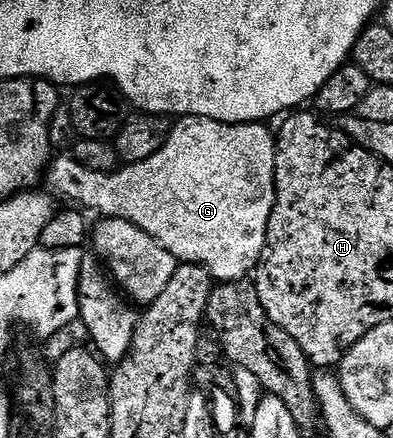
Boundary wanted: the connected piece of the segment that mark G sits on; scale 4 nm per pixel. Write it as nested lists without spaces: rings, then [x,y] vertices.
[[[188,116],[171,127],[170,137],[166,139],[164,146],[160,150],[156,150],[156,154],[152,154],[152,158],[148,158],[144,162],[136,162],[135,164],[119,167],[116,172],[96,174],[92,170],[84,170],[84,166],[80,166],[80,162],[76,162],[73,155],[62,154],[59,155],[62,156],[59,160],[58,157],[51,159],[44,173],[44,180],[45,183],[50,183],[60,195],[67,196],[70,202],[81,206],[83,209],[91,208],[94,212],[102,212],[98,214],[101,214],[103,217],[119,216],[121,220],[127,220],[136,226],[140,226],[140,230],[144,230],[144,234],[156,238],[156,242],[160,242],[160,246],[167,248],[180,262],[201,264],[210,271],[210,275],[215,281],[242,282],[257,269],[258,259],[261,258],[262,251],[266,245],[268,222],[274,209],[274,163],[276,162],[274,146],[276,136],[273,131],[269,132],[266,127],[267,125],[262,122],[257,124],[225,124],[224,122],[216,122],[212,118],[204,118],[203,116]]]

